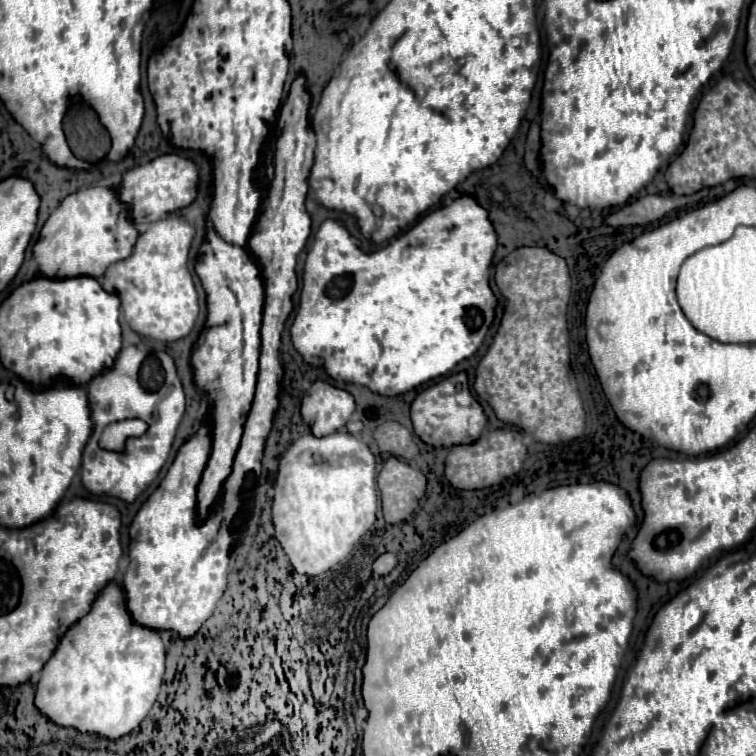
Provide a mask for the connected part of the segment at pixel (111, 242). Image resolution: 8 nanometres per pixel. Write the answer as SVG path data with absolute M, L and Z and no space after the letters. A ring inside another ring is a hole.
M88 188L74 192L50 214L32 248L38 276L54 280L90 276L100 280L110 264L130 256L136 236L138 232L128 218L128 206L118 202L114 188Z

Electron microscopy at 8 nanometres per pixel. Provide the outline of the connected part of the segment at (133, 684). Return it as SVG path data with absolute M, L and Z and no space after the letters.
M108 584L102 590L102 596L94 600L92 610L82 620L78 620L78 624L70 626L70 632L66 632L66 636L62 636L54 656L46 662L46 668L42 668L34 706L46 720L58 726L76 728L78 732L102 736L108 740L118 740L130 734L148 716L160 692L162 678L164 644L160 632L134 624L126 610L122 590L116 584Z

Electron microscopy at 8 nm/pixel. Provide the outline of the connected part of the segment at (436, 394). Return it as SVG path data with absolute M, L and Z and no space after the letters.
M464 372L446 376L440 382L422 390L410 406L410 418L412 418L416 436L424 444L430 444L436 448L440 448L440 446L450 448L456 444L472 444L478 440L478 436L486 424L484 410L476 402L476 398L470 394L468 378Z

